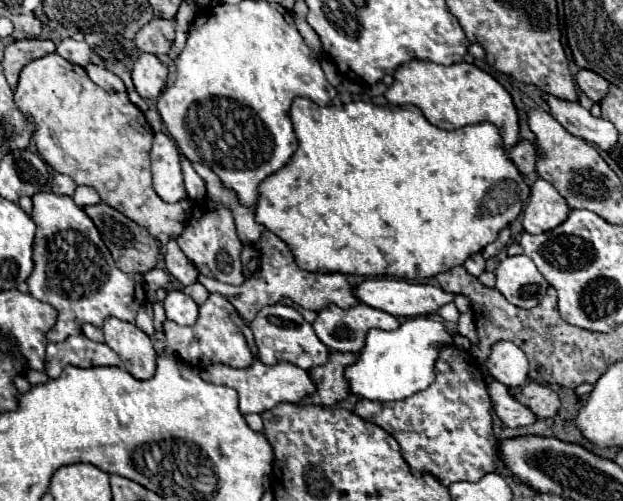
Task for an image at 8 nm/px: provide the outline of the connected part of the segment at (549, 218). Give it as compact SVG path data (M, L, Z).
M536 179L532 185L532 195L524 211L522 225L528 233L544 233L558 225L562 225L568 219L568 201L556 193L552 183L544 179Z

